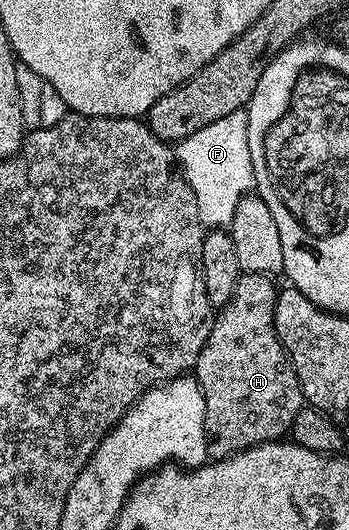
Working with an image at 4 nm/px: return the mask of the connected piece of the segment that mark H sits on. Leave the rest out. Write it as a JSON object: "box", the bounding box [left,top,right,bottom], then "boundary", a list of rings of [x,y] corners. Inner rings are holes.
{"box":[195,272,306,458],"boundary":[[[242,272],[240,279],[235,283],[235,291],[231,295],[231,299],[227,304],[220,306],[219,312],[213,317],[213,325],[209,329],[207,341],[203,343],[203,351],[199,351],[199,359],[195,366],[195,376],[199,387],[203,391],[203,399],[205,400],[205,442],[209,448],[210,458],[229,457],[232,453],[238,453],[268,441],[282,440],[292,430],[295,415],[299,415],[299,411],[306,404],[301,384],[295,375],[292,363],[289,361],[289,355],[285,352],[284,347],[281,346],[281,340],[278,339],[275,331],[275,303],[277,302],[279,289],[278,286],[273,286],[273,281],[272,276],[263,273]]]}

